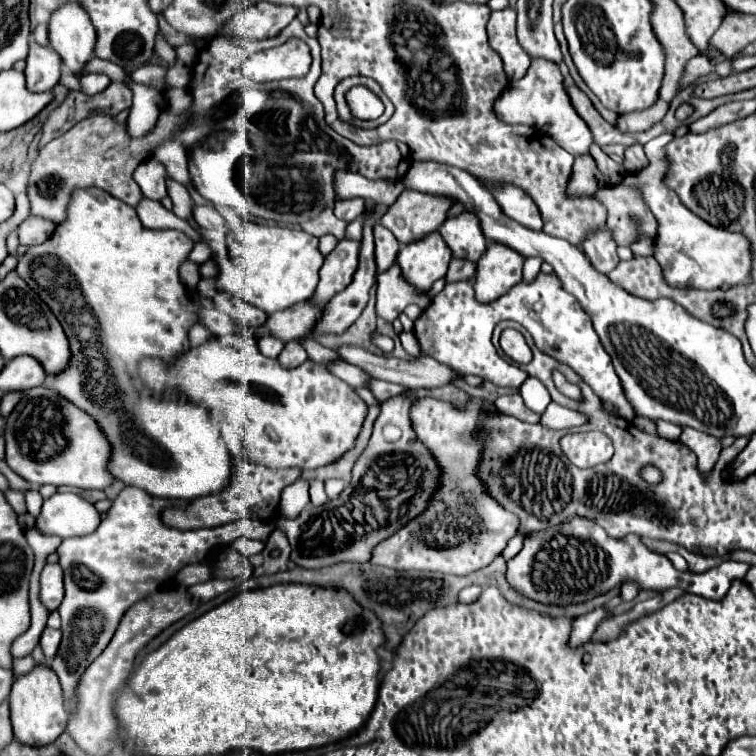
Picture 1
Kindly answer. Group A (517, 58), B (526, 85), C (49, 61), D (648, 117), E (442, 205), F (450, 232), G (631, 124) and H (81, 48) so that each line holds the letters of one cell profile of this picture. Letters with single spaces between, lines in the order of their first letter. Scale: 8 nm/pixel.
A
B
C
D G
E
F
H

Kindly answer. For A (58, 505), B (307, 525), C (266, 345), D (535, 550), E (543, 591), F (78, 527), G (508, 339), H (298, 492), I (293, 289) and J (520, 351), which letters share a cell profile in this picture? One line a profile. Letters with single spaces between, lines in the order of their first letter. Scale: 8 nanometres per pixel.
A F
B
C
D E
G J
H
I

